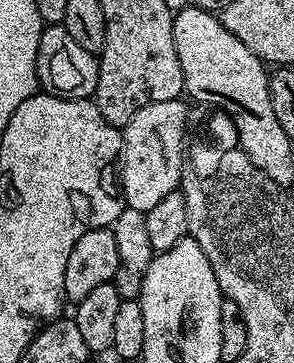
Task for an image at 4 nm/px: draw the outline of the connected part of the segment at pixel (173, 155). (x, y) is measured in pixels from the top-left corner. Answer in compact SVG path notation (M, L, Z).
M183 99L170 102L150 102L150 106L142 106L130 122L123 125L120 138L120 155L118 157L118 188L127 207L145 214L155 213L159 204L165 203L168 196L180 187L180 175L184 169L186 155L186 139L184 131L188 128L188 108Z

